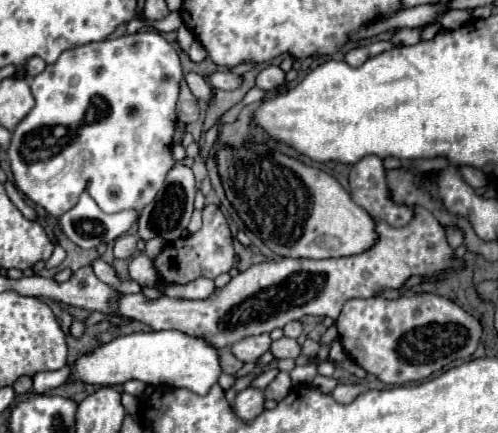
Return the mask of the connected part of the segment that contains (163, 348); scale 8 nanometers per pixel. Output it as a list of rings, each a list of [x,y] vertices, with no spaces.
[[[149,331],[149,333],[133,333],[133,335],[117,337],[117,339],[113,339],[111,343],[97,347],[91,355],[81,357],[81,359],[71,367],[71,379],[73,379],[73,381],[83,381],[83,383],[95,383],[95,385],[119,385],[119,383],[125,383],[125,381],[129,381],[129,379],[139,379],[139,381],[143,381],[143,383],[147,383],[147,385],[153,385],[153,387],[159,387],[159,385],[161,385],[161,387],[185,387],[185,389],[189,389],[189,391],[193,391],[193,393],[205,395],[205,393],[211,389],[211,385],[217,383],[217,379],[219,379],[219,375],[221,375],[221,367],[219,367],[219,359],[217,359],[217,355],[219,355],[219,351],[213,349],[213,347],[209,347],[209,343],[205,343],[205,339],[193,339],[193,337],[189,337],[189,335],[181,335],[181,331]]]

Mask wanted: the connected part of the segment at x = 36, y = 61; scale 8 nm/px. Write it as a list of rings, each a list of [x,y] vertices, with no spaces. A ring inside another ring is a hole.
[[[31,57],[31,59],[27,59],[27,63],[25,63],[25,73],[27,73],[27,77],[35,77],[35,75],[39,75],[43,69],[45,69],[45,61],[41,59],[41,57]]]

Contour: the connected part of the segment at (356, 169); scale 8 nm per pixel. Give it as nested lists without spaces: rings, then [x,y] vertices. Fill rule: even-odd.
[[[367,155],[351,167],[349,187],[353,201],[363,207],[373,219],[385,219],[393,227],[403,227],[413,219],[413,209],[405,205],[395,205],[389,199],[385,169],[379,157]]]

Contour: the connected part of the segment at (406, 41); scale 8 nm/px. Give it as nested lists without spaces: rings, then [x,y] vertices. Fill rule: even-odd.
[[[417,27],[417,29],[397,29],[391,37],[391,43],[395,47],[403,47],[403,45],[415,45],[421,41],[421,33],[425,27]]]

